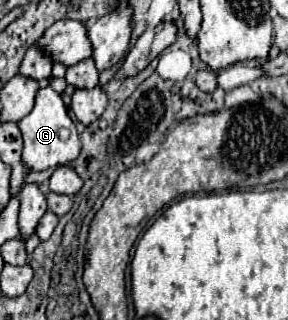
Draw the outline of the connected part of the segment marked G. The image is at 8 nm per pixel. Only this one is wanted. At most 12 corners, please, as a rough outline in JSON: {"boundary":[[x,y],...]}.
{"boundary":[[39,88],[17,124],[23,166],[71,164],[81,142],[63,98]]}

